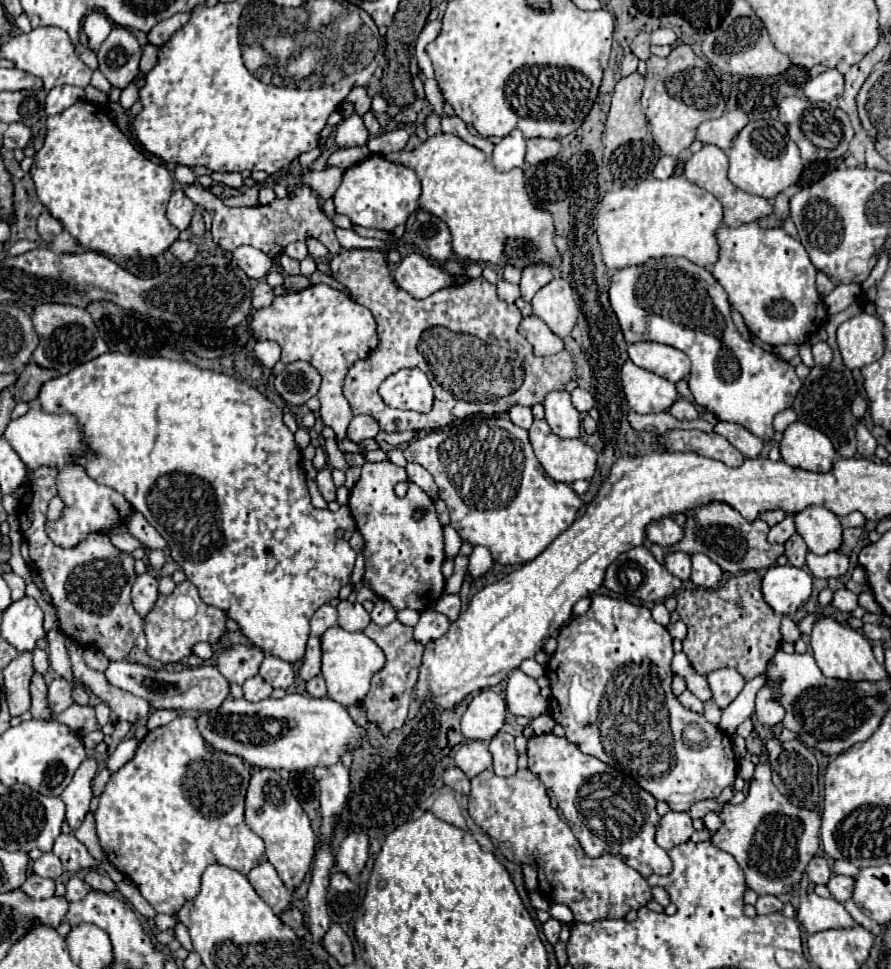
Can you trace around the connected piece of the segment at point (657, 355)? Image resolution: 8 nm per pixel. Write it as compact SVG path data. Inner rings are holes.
M635 342L629 346L629 358L639 366L645 368L669 382L677 382L685 378L691 370L691 362L687 354L681 350L659 344L659 342Z

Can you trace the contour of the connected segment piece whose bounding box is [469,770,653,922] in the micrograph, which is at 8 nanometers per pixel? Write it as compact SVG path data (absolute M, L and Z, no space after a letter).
M485 770L471 778L469 816L475 824L497 840L501 854L515 864L531 864L539 872L539 892L549 902L569 906L579 922L595 922L601 918L625 918L629 910L643 908L651 896L651 886L623 858L605 854L601 858L585 856L579 840L551 808L547 788L531 770L517 770L509 778L495 776Z

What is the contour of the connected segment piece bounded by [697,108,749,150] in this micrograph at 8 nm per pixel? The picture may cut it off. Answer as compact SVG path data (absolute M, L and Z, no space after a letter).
M737 108L733 112L725 112L717 120L707 120L697 128L697 140L703 144L715 144L721 150L729 150L733 138L741 132L741 128L749 122L747 114Z

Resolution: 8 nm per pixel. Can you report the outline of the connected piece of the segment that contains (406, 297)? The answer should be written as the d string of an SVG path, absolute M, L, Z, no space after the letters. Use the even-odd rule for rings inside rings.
M341 250L335 254L329 262L332 276L345 286L345 292L365 308L369 308L377 320L377 334L379 334L379 346L369 354L365 360L357 362L343 384L343 394L351 404L353 414L369 414L375 418L383 432L405 432L405 430L417 430L417 432L431 432L448 426L451 418L465 418L469 414L503 414L511 406L533 406L541 404L545 394L551 390L563 390L569 380L575 378L575 366L571 360L571 354L567 350L561 350L553 356L537 358L531 350L531 344L519 334L519 318L521 312L515 304L507 304L497 298L495 286L489 284L483 276L471 278L463 284L453 284L447 288L441 288L439 292L415 300L409 292L403 292L391 276L389 264L385 260L383 250ZM401 368L419 368L427 374L433 386L433 408L427 414L411 412L411 410L397 410L387 406L379 396L379 384L391 376L393 372L399 372Z

